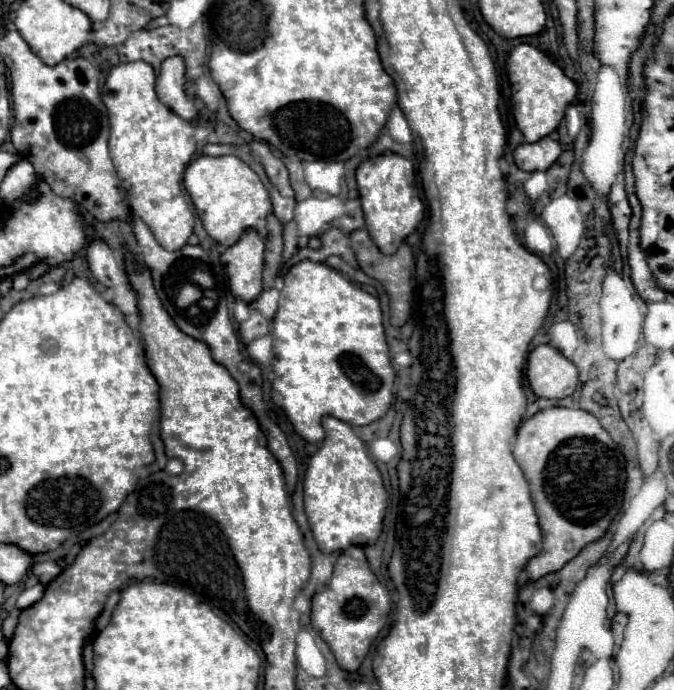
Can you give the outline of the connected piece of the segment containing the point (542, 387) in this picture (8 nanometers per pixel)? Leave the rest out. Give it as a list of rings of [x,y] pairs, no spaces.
[[[538,345],[526,367],[528,383],[536,397],[562,399],[574,393],[578,385],[578,369],[552,345]]]

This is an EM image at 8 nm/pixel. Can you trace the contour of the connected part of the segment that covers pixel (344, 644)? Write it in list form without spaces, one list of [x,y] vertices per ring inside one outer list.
[[[342,553],[334,565],[330,583],[312,597],[312,627],[332,649],[338,665],[346,671],[356,671],[370,651],[390,613],[389,591],[370,571],[368,563]]]

